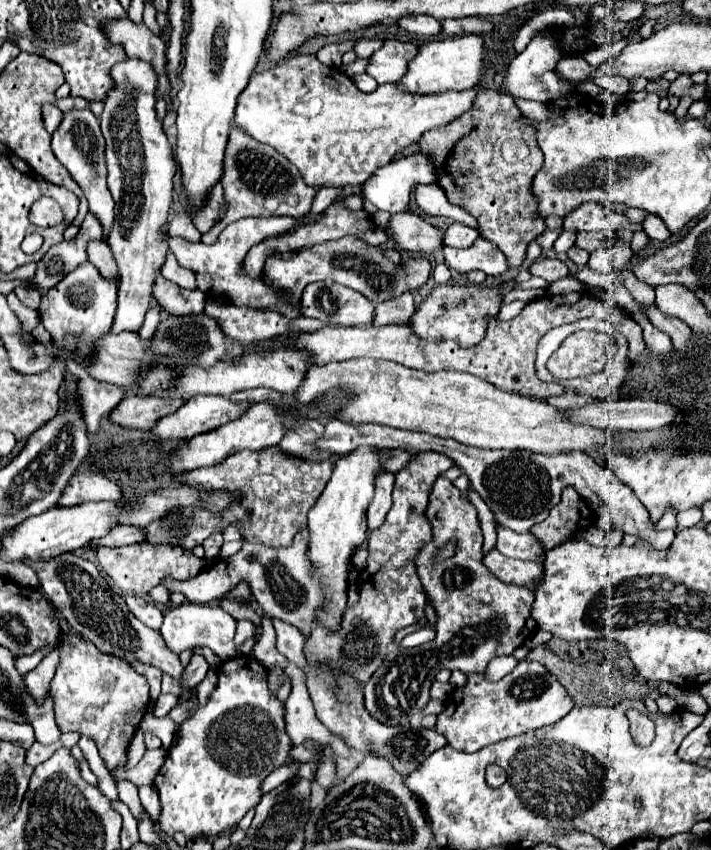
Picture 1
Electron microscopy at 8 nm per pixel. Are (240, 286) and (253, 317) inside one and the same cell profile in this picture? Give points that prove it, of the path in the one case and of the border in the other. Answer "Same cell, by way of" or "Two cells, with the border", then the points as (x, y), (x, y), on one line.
Two cells, with the border (225, 301), (235, 304), (235, 306), (270, 308), (287, 318), (299, 318), (302, 315)

